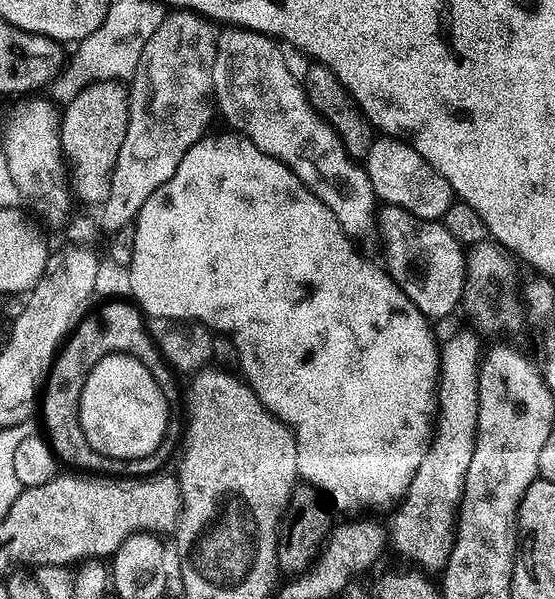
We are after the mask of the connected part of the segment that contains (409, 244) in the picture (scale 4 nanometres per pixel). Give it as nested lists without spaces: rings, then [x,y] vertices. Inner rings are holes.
[[[383,204],[377,210],[376,220],[380,245],[386,248],[384,268],[392,280],[402,288],[404,295],[408,295],[408,299],[412,299],[412,303],[416,303],[416,307],[426,318],[437,319],[451,316],[459,308],[462,299],[466,274],[466,255],[463,245],[456,239],[452,239],[452,234],[444,228],[441,220],[420,219],[404,207]]]

